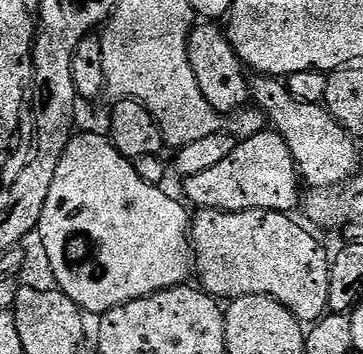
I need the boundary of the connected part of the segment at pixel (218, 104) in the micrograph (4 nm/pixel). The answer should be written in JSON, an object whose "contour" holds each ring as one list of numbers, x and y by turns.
{"contour":[[199,23,187,35,187,54,189,67,193,67,193,76,197,78,197,87,205,95,213,111,230,115,243,109,251,101,251,83,248,70,236,55,226,32,215,23]]}

